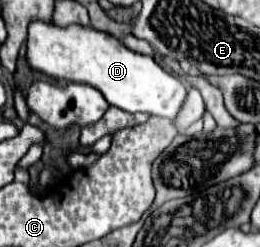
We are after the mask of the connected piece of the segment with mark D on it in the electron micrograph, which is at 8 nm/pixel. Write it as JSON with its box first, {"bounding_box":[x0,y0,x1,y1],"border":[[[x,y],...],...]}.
{"bounding_box":[27,23,187,119],"border":[[[31,23],[27,37],[27,61],[33,69],[55,79],[87,83],[127,113],[147,113],[175,119],[187,99],[187,83],[165,71],[153,57],[127,49],[119,39],[93,27],[55,27],[53,23]]]}

